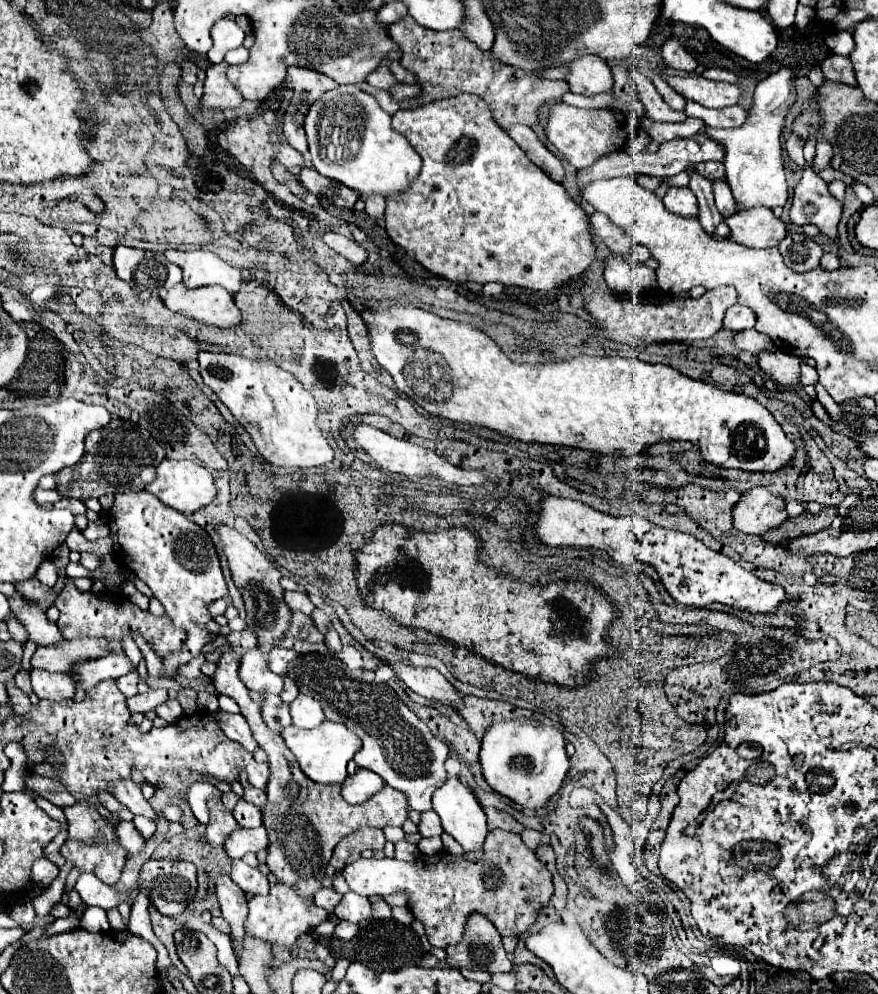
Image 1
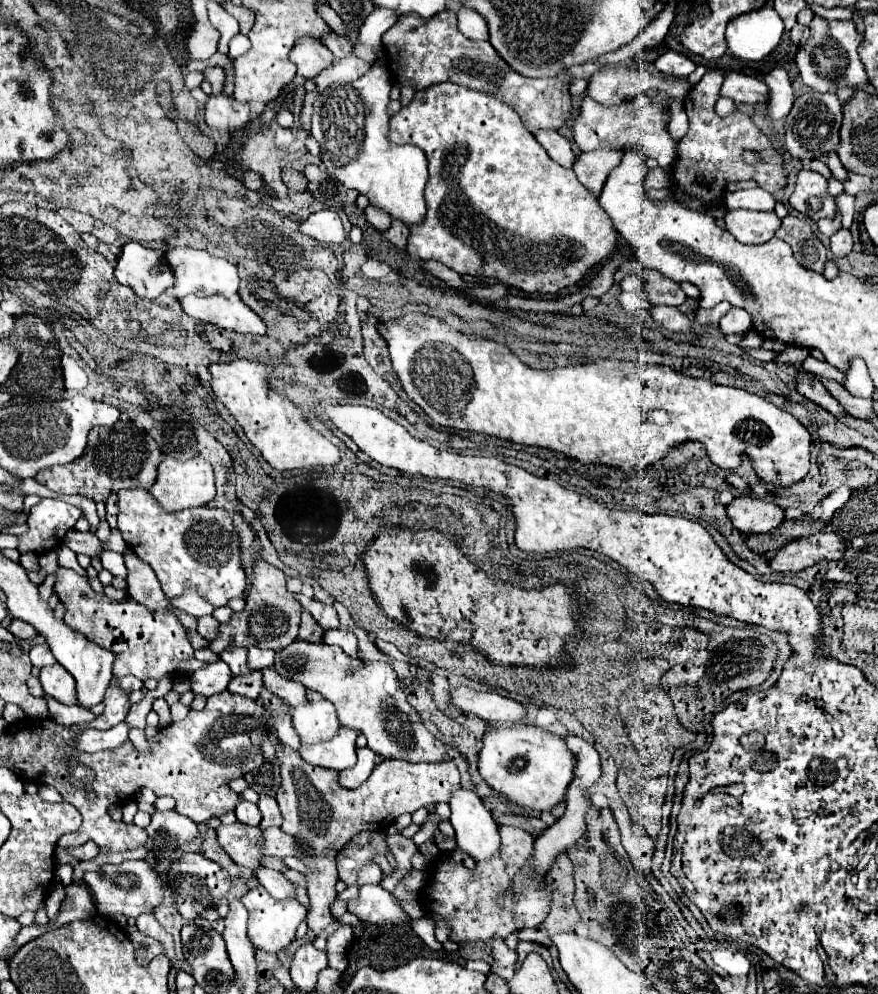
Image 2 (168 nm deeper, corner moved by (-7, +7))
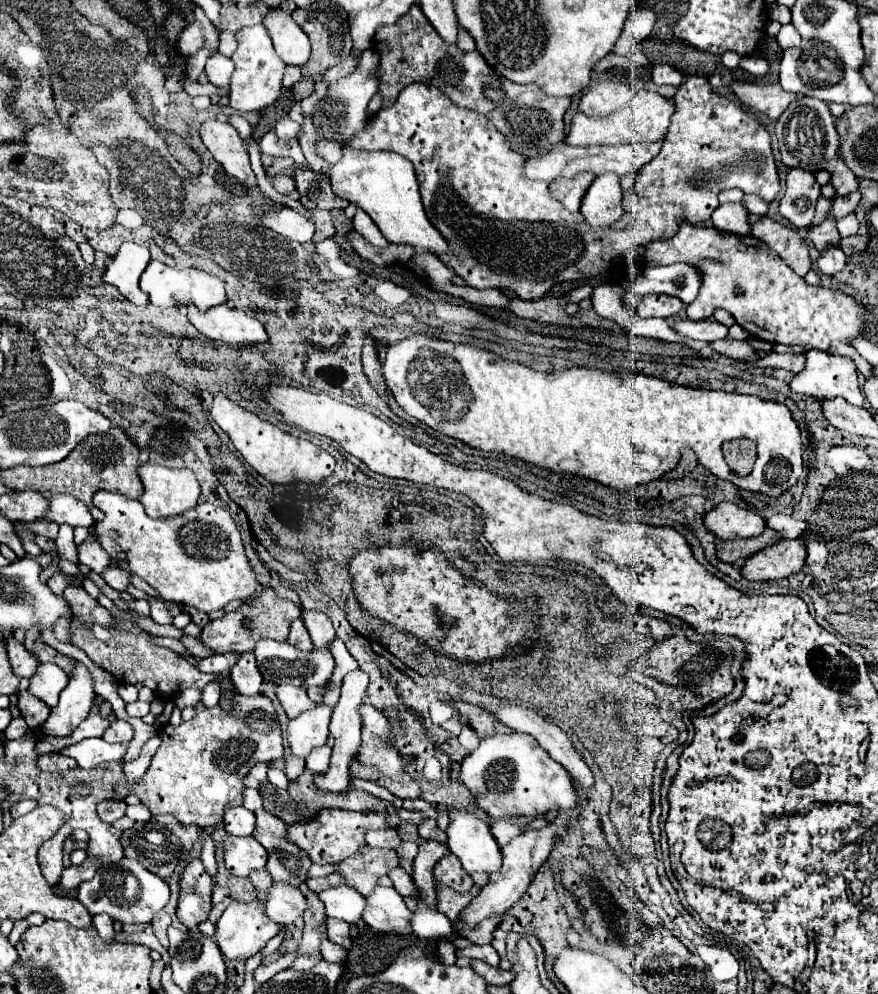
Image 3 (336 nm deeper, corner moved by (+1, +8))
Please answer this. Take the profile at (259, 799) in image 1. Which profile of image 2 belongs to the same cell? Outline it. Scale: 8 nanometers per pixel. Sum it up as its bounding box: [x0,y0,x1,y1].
[259,795,281,831]

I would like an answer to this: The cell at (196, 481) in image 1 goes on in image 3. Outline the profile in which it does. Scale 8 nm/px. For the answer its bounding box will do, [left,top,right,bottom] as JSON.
[139,462,201,518]

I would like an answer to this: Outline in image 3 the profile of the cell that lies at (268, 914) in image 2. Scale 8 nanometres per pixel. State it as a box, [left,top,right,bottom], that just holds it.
[213,898,283,960]

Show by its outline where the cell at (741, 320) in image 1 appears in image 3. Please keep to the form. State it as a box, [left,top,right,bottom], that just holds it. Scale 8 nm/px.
[673,318,729,342]

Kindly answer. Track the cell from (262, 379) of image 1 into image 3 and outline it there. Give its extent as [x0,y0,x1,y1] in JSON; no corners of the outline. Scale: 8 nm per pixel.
[209,392,335,484]

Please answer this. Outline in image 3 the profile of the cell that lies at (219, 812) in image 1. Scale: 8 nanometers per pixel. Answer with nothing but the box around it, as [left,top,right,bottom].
[223,834,267,876]

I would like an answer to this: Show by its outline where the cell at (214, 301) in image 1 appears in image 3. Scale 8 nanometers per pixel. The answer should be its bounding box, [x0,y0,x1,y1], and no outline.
[187,302,267,344]

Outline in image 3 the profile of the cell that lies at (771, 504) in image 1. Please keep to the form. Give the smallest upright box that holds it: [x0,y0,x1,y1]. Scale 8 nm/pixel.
[705,502,767,540]

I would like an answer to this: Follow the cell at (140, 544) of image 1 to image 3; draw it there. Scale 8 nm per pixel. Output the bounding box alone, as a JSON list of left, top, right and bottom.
[93,490,257,612]

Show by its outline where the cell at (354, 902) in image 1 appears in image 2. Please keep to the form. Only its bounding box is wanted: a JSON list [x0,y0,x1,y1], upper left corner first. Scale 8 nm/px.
[349,885,409,925]

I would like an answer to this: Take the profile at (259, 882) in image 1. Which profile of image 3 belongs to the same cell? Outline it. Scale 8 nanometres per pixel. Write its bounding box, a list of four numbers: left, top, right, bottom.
[267,882,307,924]

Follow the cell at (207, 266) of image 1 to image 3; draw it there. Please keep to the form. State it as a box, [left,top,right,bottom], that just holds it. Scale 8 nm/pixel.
[141,260,225,310]

